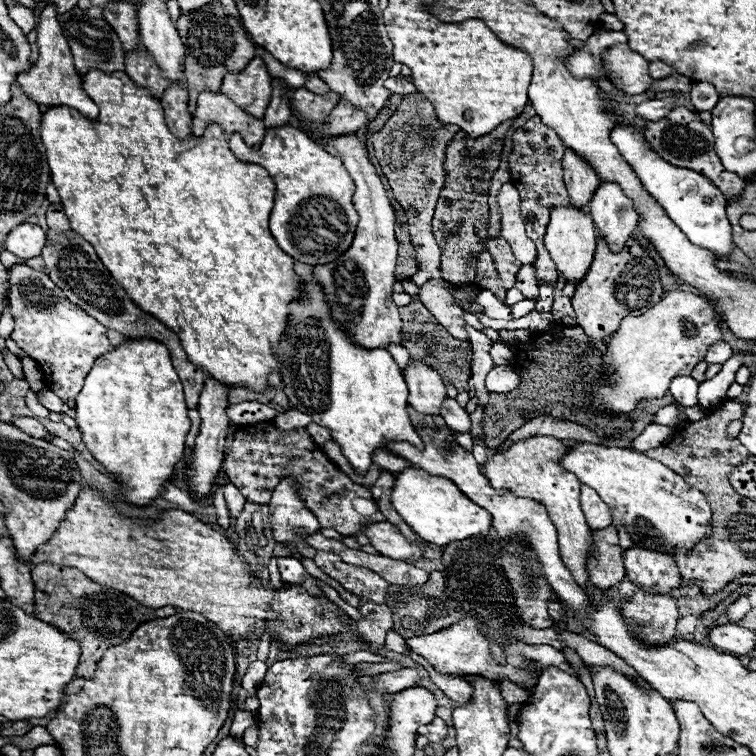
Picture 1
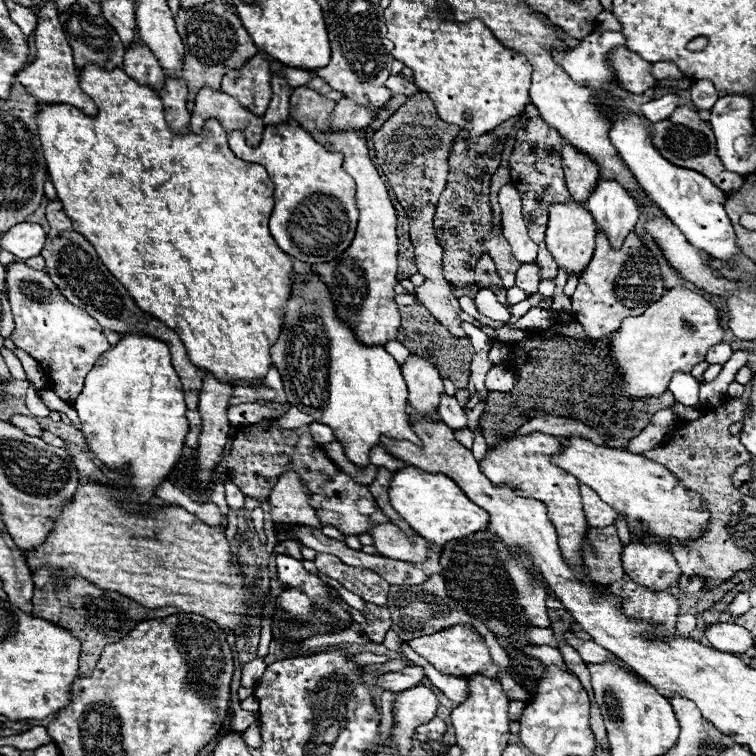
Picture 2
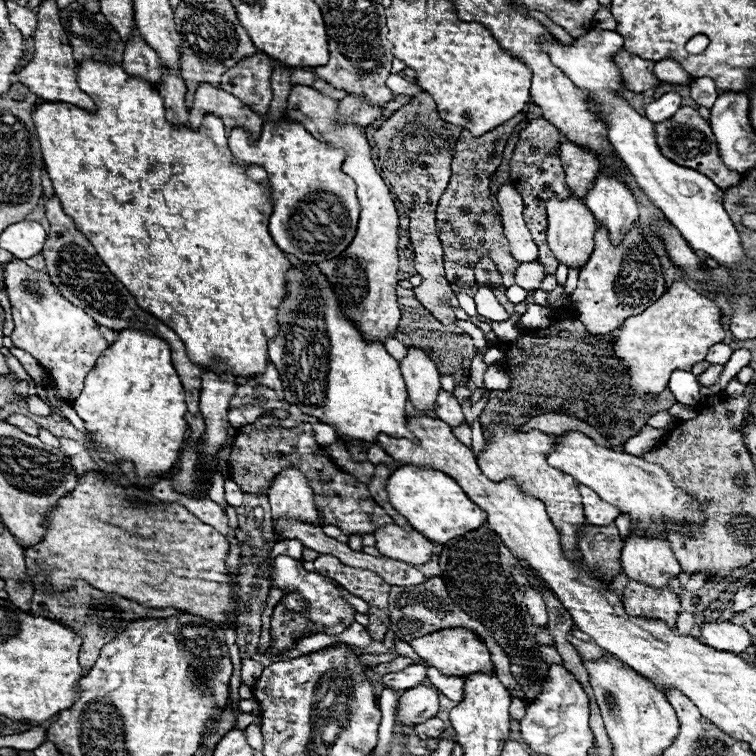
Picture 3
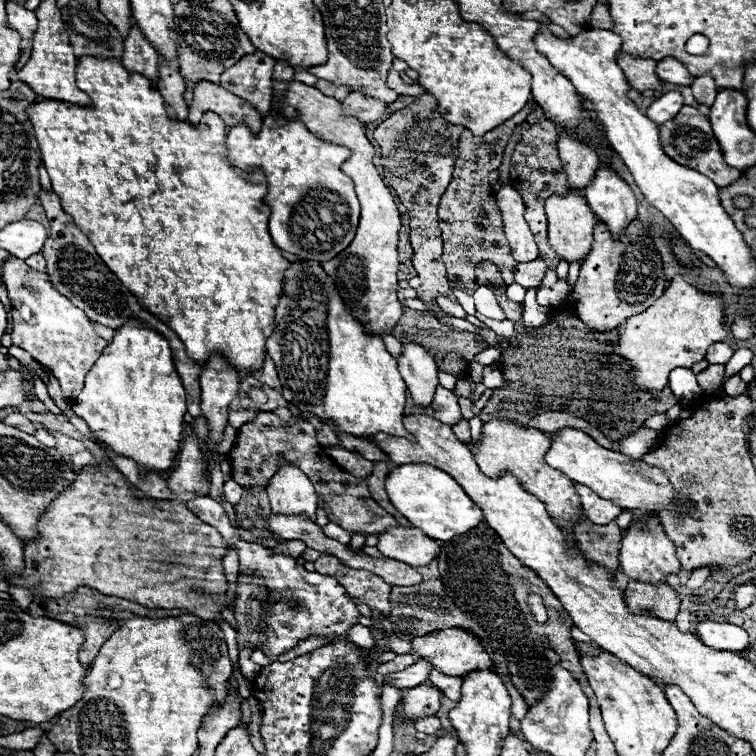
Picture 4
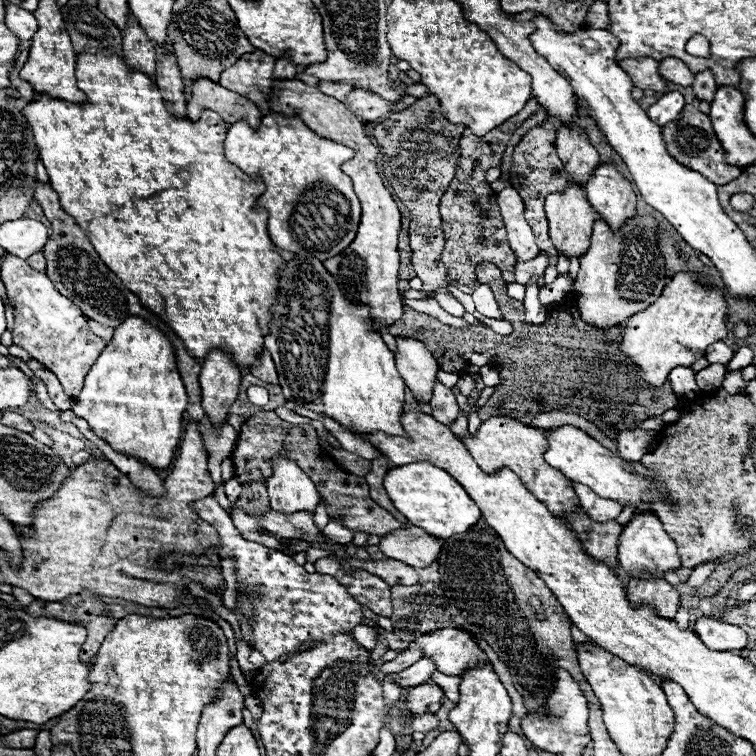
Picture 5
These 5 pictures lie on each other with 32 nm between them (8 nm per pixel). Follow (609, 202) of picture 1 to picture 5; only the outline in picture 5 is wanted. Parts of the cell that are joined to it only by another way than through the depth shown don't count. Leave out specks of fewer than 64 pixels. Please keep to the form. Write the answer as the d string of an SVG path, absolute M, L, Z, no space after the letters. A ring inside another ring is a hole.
M600 164L584 190L592 208L614 232L618 232L626 220L636 216L636 194L632 184L614 164Z

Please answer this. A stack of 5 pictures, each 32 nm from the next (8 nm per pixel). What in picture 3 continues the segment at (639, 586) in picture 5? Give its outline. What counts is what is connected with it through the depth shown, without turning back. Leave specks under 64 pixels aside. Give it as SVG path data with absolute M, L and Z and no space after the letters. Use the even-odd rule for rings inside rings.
M630 580L622 590L624 610L630 616L664 620L670 628L676 626L676 618L680 614L680 600L672 594L670 588L650 588L646 584Z

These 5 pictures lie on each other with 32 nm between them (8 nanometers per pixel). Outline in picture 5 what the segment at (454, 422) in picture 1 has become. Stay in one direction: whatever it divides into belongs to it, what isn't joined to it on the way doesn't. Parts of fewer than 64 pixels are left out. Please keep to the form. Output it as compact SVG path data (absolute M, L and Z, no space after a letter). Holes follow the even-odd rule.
M440 382L434 386L434 394L432 394L430 406L432 406L432 416L436 420L440 420L442 424L452 424L458 418L458 412L460 412L456 396L452 394L450 388L446 388Z

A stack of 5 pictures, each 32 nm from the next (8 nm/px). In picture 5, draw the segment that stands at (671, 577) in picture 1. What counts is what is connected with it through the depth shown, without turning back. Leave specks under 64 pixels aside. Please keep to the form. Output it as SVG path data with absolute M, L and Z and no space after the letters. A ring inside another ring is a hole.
M644 512L644 514L636 514L622 530L620 536L620 548L618 548L618 560L620 566L628 572L628 576L632 578L662 578L668 570L678 570L680 568L680 558L676 552L676 544L674 540L664 532L662 522L658 520L658 516Z

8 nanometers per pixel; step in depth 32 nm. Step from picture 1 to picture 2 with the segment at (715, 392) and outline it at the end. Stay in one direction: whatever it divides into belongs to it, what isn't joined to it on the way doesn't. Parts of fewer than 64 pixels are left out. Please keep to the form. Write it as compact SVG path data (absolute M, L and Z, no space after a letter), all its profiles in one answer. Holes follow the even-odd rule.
M746 350L734 352L732 358L722 366L722 372L712 382L702 382L700 384L700 404L706 408L714 408L716 404L722 404L726 398L728 386L734 382L736 372L746 364L746 360L748 360Z

